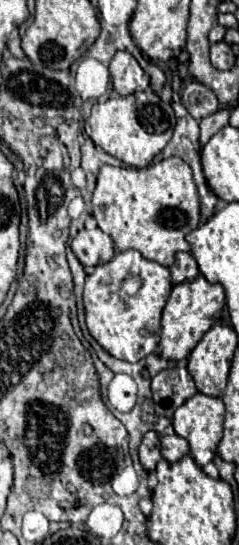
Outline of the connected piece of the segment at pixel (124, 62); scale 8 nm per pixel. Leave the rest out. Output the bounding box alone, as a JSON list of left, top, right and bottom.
[109,50,149,96]

